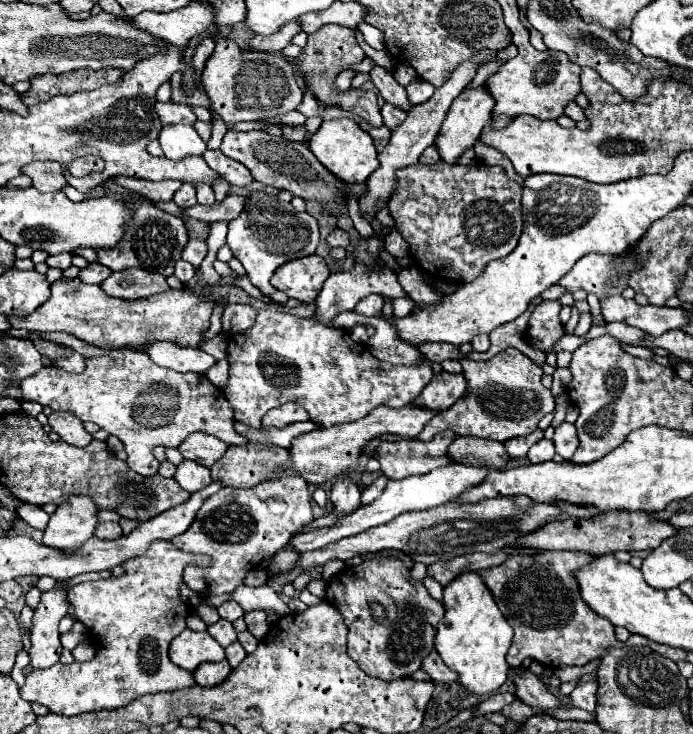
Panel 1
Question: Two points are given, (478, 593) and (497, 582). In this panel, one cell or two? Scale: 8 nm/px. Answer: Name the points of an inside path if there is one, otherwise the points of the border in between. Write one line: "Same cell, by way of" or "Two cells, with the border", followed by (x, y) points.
Two cells, with the border (477, 573), (482, 577), (484, 584), (493, 594), (500, 612), (502, 612), (512, 627), (513, 638), (510, 649), (506, 654), (508, 664), (511, 666)

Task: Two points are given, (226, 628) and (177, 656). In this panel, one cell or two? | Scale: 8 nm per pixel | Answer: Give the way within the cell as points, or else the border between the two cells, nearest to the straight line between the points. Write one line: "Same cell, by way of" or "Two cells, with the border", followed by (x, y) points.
Two cells, with the border (207, 631), (208, 634), (210, 634), (212, 638), (215, 638), (216, 642), (218, 642), (218, 644), (220, 644), (220, 646), (223, 646), (225, 649)

